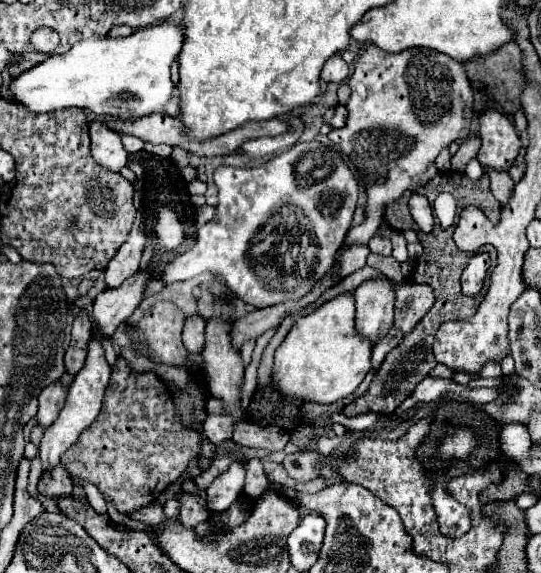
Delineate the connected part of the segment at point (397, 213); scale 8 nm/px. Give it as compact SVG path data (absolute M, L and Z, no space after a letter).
M405 192L397 202L393 202L387 212L385 220L391 224L395 230L407 230L409 228L409 192Z

